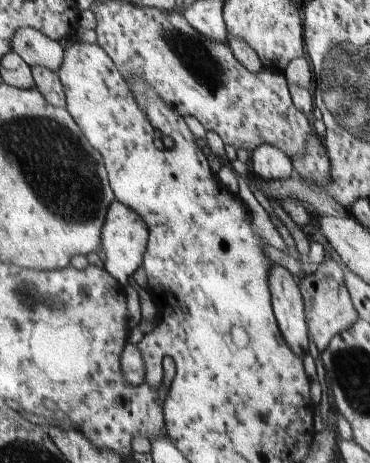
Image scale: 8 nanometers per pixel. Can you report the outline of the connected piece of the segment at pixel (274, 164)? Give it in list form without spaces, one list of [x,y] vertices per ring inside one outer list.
[[[261,144],[249,154],[251,170],[249,173],[261,181],[287,180],[294,173],[291,161],[271,144]]]

